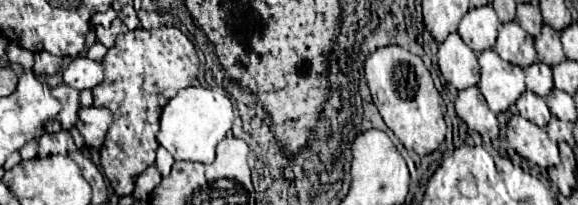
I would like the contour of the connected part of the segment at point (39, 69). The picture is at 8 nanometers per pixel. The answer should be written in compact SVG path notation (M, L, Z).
M37 52L37 54L35 54L33 72L35 72L37 76L41 76L41 74L51 76L51 74L55 74L55 72L59 72L59 70L61 70L61 58L59 58L59 56L53 56L53 54L49 54L49 52Z

